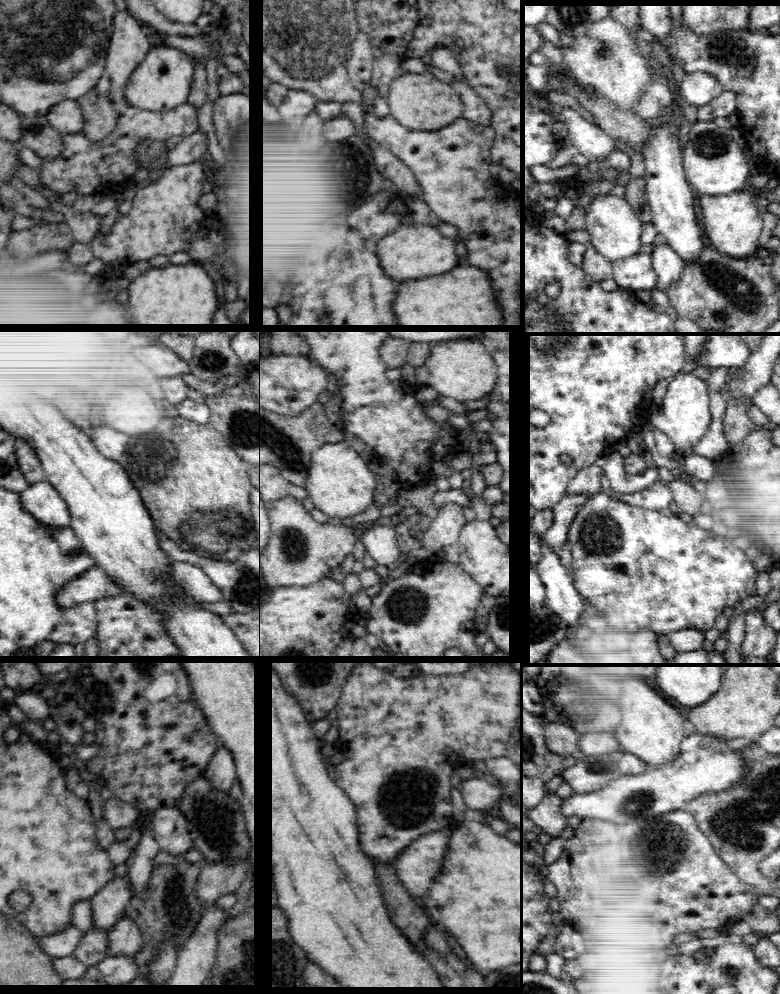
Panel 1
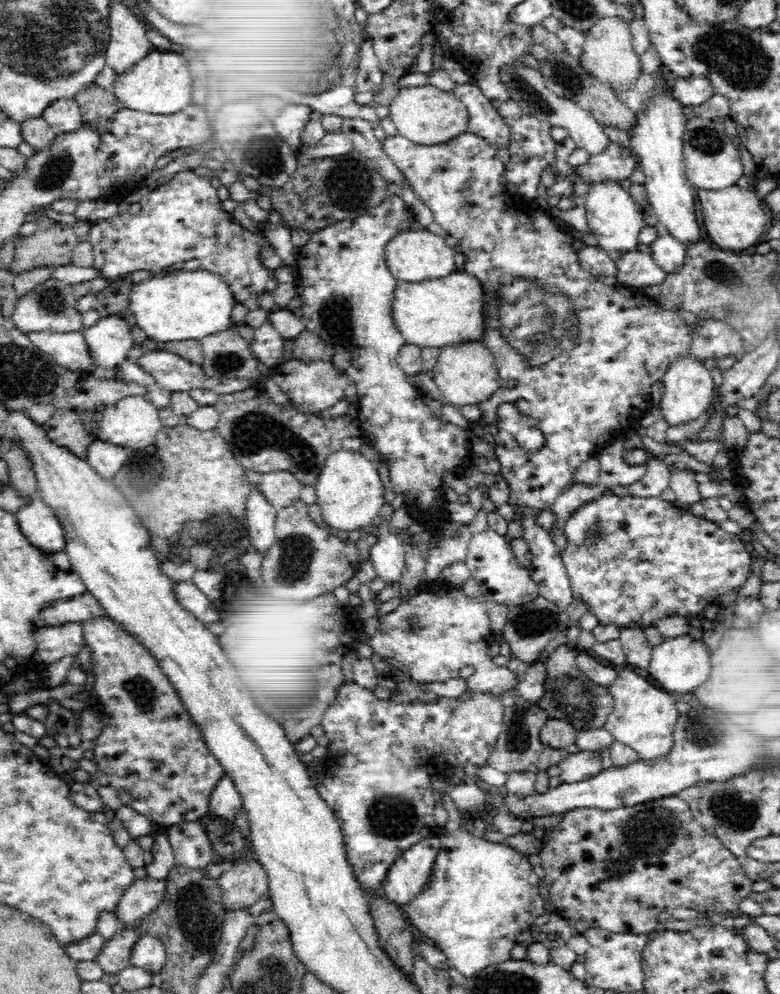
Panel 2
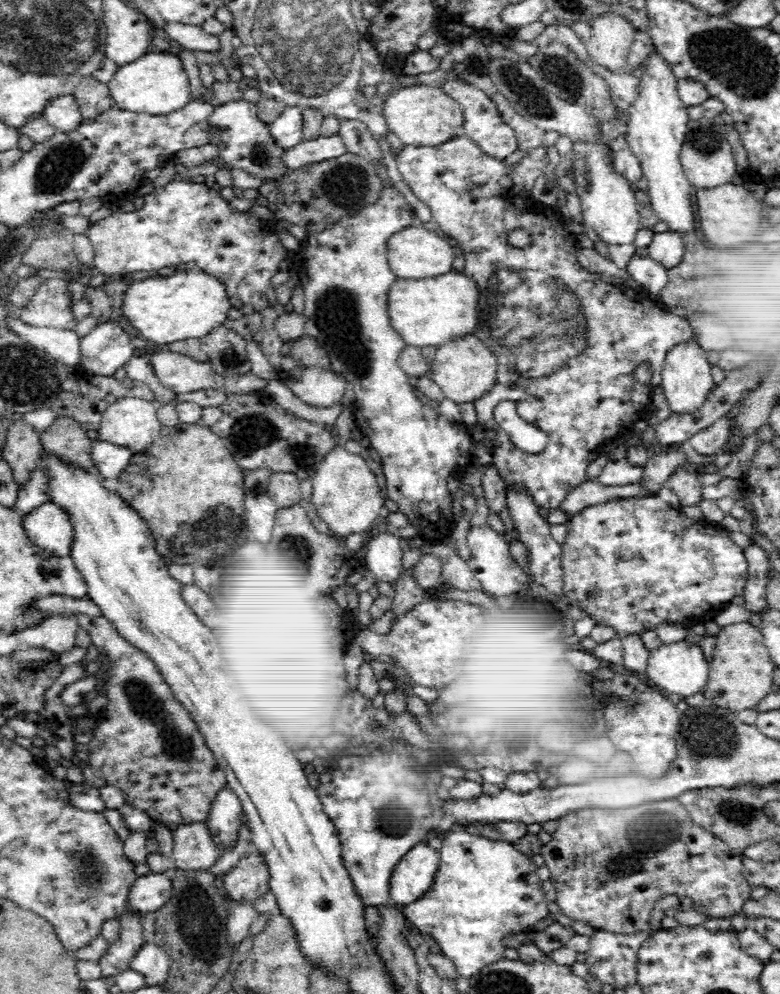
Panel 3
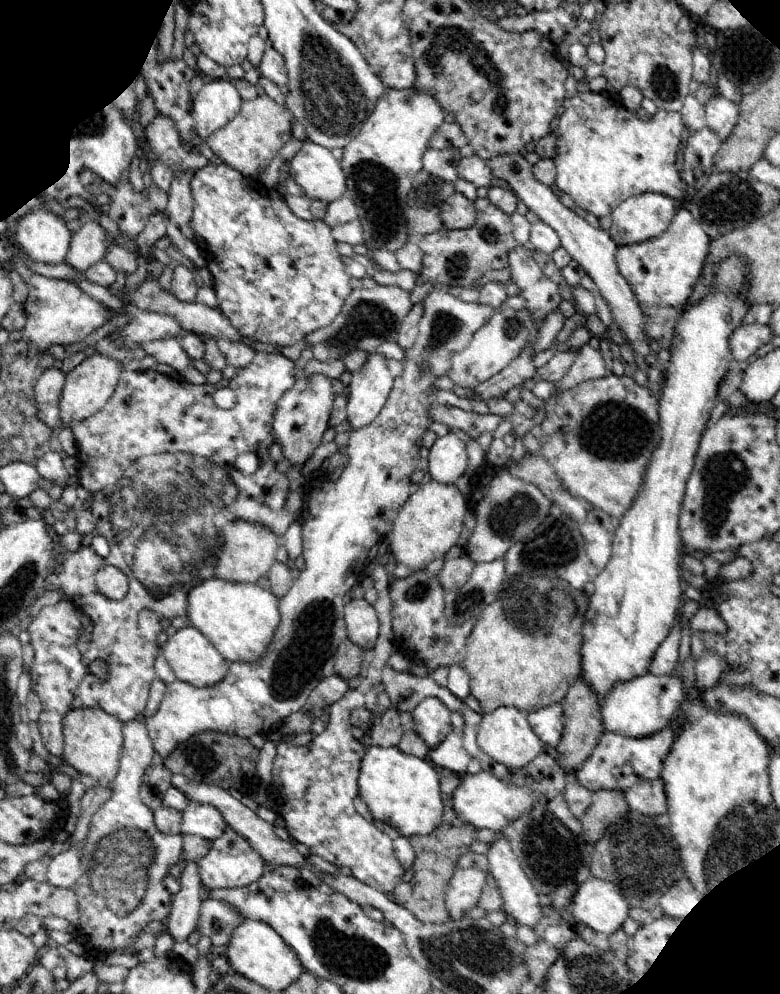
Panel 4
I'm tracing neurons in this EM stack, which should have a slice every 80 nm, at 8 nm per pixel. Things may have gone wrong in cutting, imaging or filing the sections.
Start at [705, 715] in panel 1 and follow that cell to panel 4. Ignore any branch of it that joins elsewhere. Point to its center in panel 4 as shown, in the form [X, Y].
[246, 143]

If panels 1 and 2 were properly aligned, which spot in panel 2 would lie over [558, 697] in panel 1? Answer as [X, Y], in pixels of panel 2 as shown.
[557, 691]

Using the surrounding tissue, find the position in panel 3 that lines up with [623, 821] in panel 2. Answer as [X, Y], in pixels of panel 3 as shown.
[623, 821]

